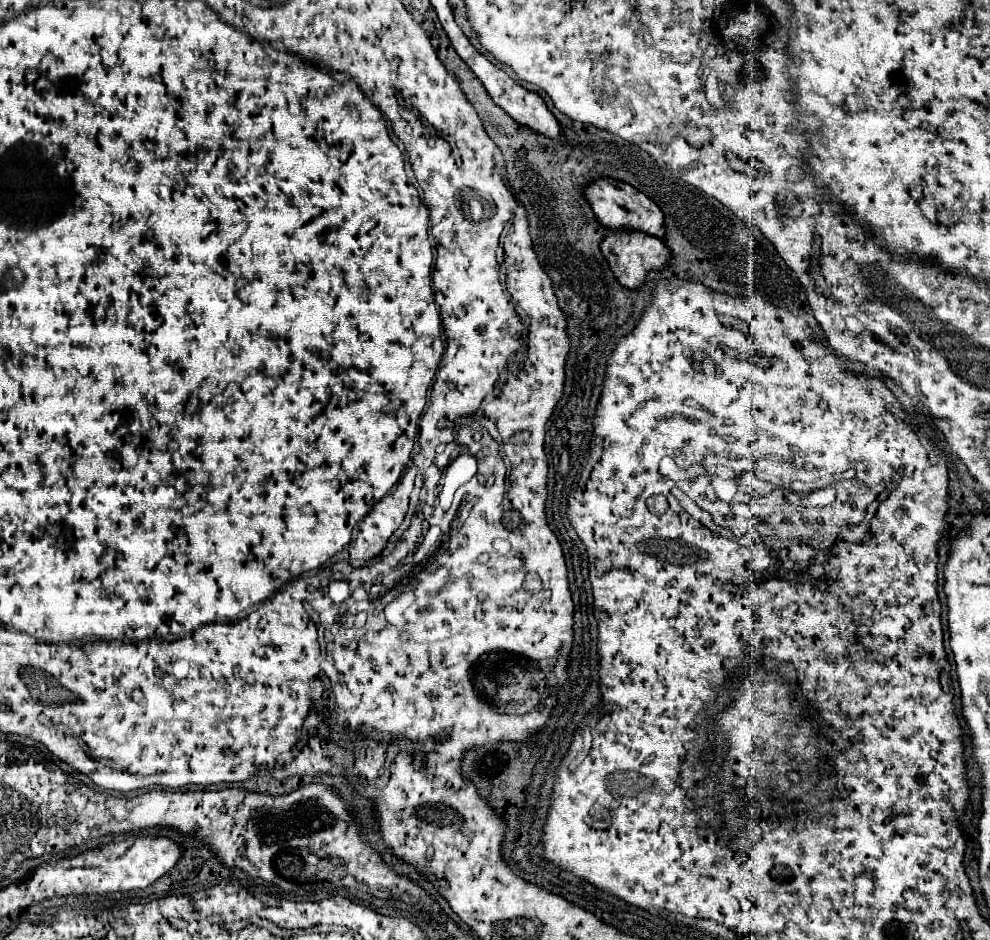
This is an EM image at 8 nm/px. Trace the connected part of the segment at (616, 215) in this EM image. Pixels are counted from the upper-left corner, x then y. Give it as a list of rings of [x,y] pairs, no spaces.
[[[598,178],[598,182],[590,182],[584,190],[586,200],[590,202],[590,208],[594,210],[596,218],[612,230],[628,228],[628,230],[640,230],[656,238],[664,238],[664,214],[662,210],[642,192],[638,192],[634,186],[614,180],[614,178]]]

